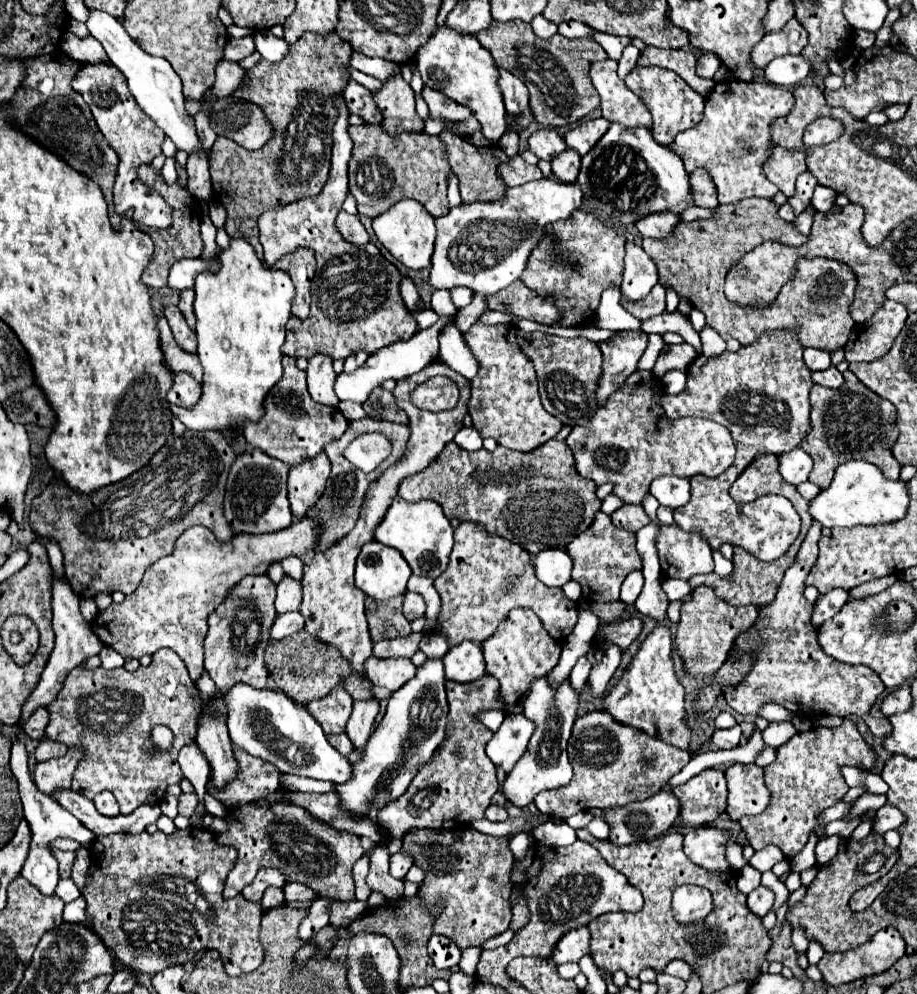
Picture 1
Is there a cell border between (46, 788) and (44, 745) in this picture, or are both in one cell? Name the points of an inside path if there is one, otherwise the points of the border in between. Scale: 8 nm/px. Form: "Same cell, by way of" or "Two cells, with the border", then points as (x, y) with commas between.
Two cells, with the border (38, 761), (47, 761), (52, 760), (53, 758), (60, 758), (66, 756), (68, 749)

